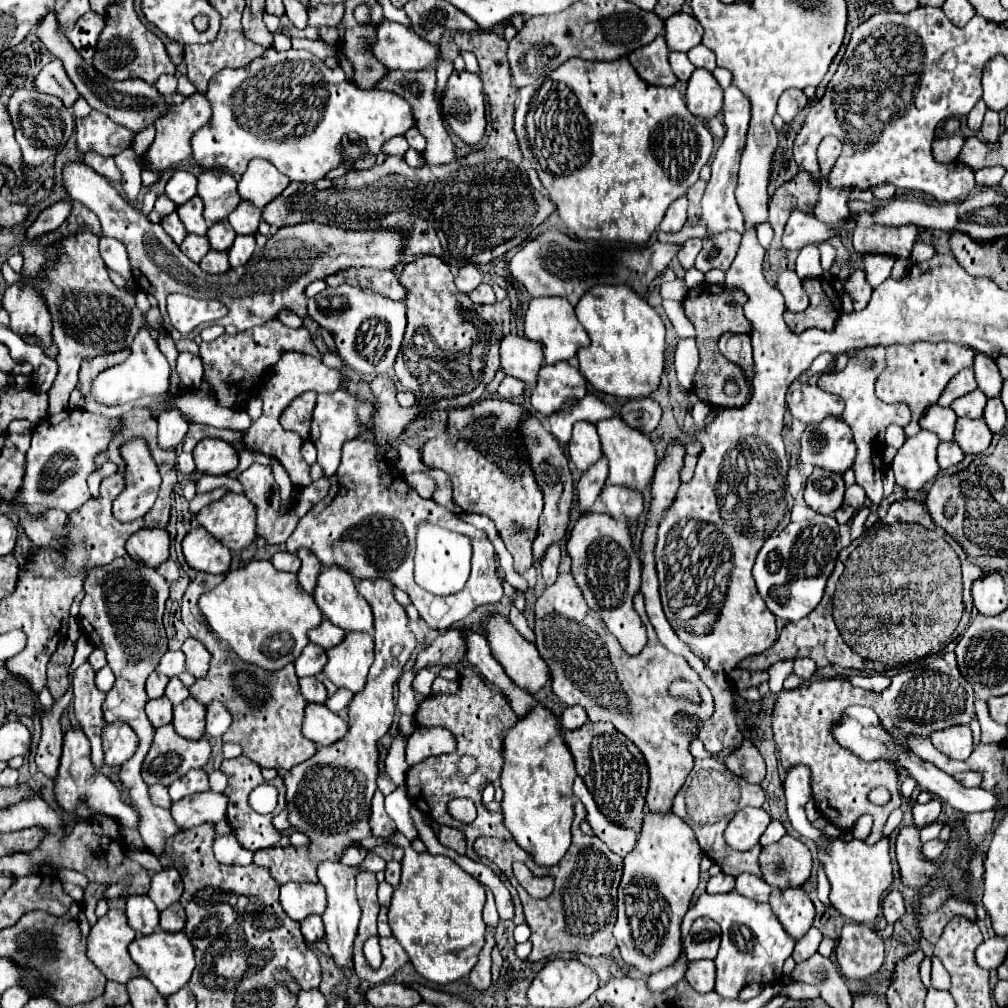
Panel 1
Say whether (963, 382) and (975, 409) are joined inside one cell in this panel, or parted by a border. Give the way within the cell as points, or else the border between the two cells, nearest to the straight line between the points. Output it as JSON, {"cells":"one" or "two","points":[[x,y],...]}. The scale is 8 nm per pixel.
{"cells":"two","points":[[951,407],[951,404],[957,398],[965,396],[965,394],[969,394],[969,392],[973,392],[973,390],[978,389]]}

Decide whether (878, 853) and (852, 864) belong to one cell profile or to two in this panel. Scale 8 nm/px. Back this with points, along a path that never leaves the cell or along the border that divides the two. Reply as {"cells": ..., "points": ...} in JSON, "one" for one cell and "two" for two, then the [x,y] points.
{"cells":"one","points":[[864,854]]}

